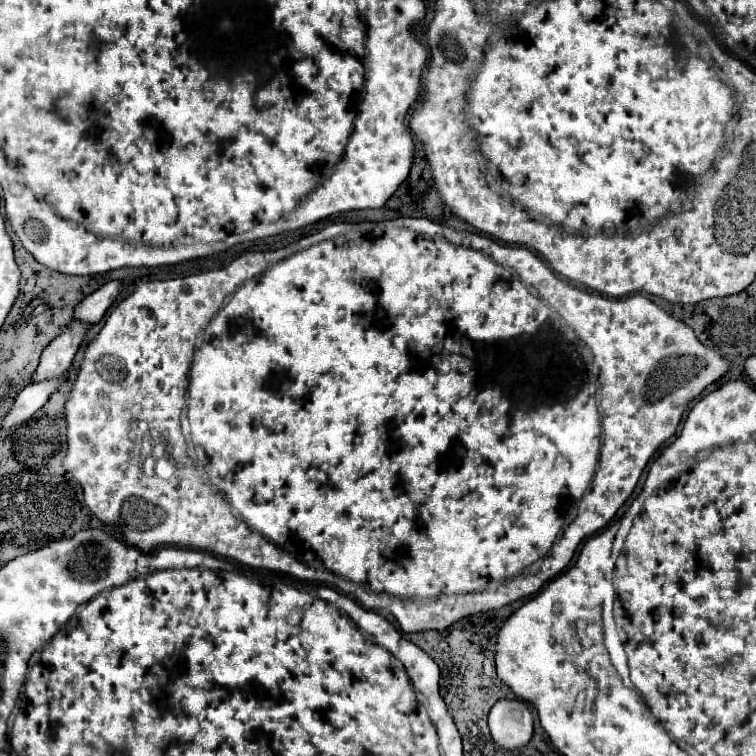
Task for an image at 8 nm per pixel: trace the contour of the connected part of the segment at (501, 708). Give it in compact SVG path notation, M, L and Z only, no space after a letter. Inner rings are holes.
M501 700L489 712L491 738L499 748L523 748L533 736L533 716L521 700Z

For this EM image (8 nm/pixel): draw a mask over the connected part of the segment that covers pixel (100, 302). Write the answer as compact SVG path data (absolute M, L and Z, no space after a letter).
M121 280L103 284L99 290L95 290L85 300L81 300L81 306L75 308L75 318L81 322L97 324L103 318L103 314L107 312L107 308L115 302L119 292L121 292Z

